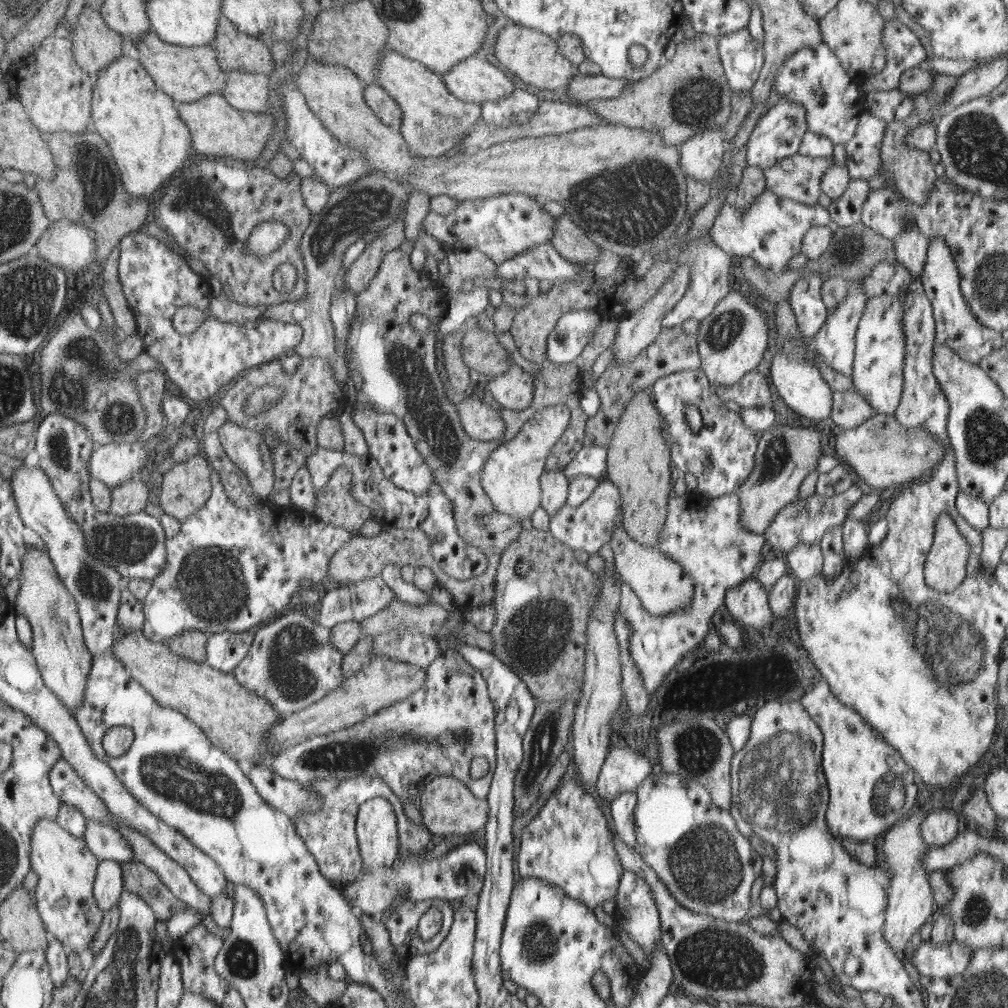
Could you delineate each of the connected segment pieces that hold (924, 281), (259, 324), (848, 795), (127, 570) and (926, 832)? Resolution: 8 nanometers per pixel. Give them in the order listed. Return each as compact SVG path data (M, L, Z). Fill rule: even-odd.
M936 238L936 240L929 242L928 258L926 258L926 266L924 266L920 282L933 309L935 342L945 344L948 348L956 351L960 358L974 364L979 364L984 356L998 350L1006 342L1000 332L978 322L972 316L960 290L958 268L954 264L954 260L950 256L950 248L944 244L944 240Z
M134 233L132 235L126 236L121 242L119 246L120 257L118 264L118 278L119 283L121 284L121 290L125 294L125 298L127 304L131 308L133 312L133 316L135 318L135 324L137 325L136 333L140 334L143 340L143 350L148 353L152 358L155 358L162 366L162 371L165 376L168 377L168 381L172 382L172 384L176 385L176 389L180 391L180 395L185 396L192 404L197 405L204 400L211 398L212 396L218 395L227 385L230 385L235 379L239 378L244 372L248 369L256 368L261 364L268 363L271 361L281 360L283 357L288 357L290 353L300 344L300 341L303 339L303 328L298 324L286 324L284 322L280 322L280 320L272 320L262 319L262 318L233 318L226 321L220 321L214 317L207 317L202 324L200 324L200 328L197 328L192 332L192 334L188 336L182 336L180 332L176 332L174 328L172 328L172 316L174 316L174 312L180 308L180 306L188 306L188 304L208 304L211 302L212 292L210 292L210 286L208 284L204 284L204 280L198 276L198 274L194 274L188 264L183 260L181 256L178 254L174 254L174 250L168 250L158 238L154 238L154 236L149 236L144 233Z
M822 679L806 691L801 701L805 712L816 722L823 733L822 768L829 789L829 803L825 812L825 821L831 834L839 838L853 839L854 842L874 840L881 832L906 818L906 768L890 768L888 758L896 750L888 745L884 738L868 725L853 708L842 704L830 690L829 684Z
M47 415L35 431L35 450L39 454L39 465L58 493L64 510L74 518L87 542L90 556L115 568L123 581L140 578L152 581L166 564L165 542L167 535L160 520L144 512L138 515L120 516L112 511L100 511L94 504L89 488L90 473L87 463L91 459L94 442L86 430L73 418L62 415Z
M953 811L927 813L921 824L921 833L929 847L944 846L958 834L958 816Z

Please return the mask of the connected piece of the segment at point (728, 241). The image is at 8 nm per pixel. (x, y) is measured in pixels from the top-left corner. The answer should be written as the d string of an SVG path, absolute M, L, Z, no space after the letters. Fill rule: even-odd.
M765 188L764 192L760 193L749 206L749 209L741 213L739 208L734 205L734 202L729 199L728 202L720 209L720 213L716 215L714 224L711 226L710 234L712 240L721 249L724 249L730 255L740 255L740 257L752 258L754 262L758 263L762 269L771 272L771 274L782 275L788 270L788 261L792 256L800 254L800 247L802 247L802 239L804 235L809 232L809 228L826 225L830 223L831 211L828 211L819 205L818 203L813 205L807 205L795 200L789 199L788 197L779 197L775 192Z

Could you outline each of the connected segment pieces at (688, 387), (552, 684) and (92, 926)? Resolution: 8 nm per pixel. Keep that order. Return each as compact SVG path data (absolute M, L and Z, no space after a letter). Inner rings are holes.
M686 370L660 378L651 388L653 403L664 424L664 438L672 445L674 466L692 472L698 482L696 493L720 497L736 491L755 467L756 438L753 430L742 424L742 418L728 410L716 396L701 370ZM692 403L700 409L703 425L698 431L690 428L684 418L684 405Z
M532 527L524 529L523 534L503 551L495 578L496 619L490 634L494 638L495 655L528 683L534 696L546 702L569 698L580 702L585 684L589 616L597 604L599 592L603 591L604 579L601 580L600 575L592 572L587 563L580 563L580 556L576 556L573 548L562 540L558 542L558 539L550 530ZM520 558L527 560L531 566L527 575L522 576L520 572L516 572L516 564L520 562Z
M47 818L35 826L30 848L31 870L39 878L33 896L48 934L68 946L74 954L90 949L106 917L94 895L99 858L87 848L84 838L74 836L56 820Z

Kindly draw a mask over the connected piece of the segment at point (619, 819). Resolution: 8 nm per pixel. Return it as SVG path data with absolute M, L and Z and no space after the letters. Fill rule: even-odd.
M624 792L617 799L610 802L610 816L618 835L632 850L639 852L635 837L635 808L638 806L638 797L635 792Z

